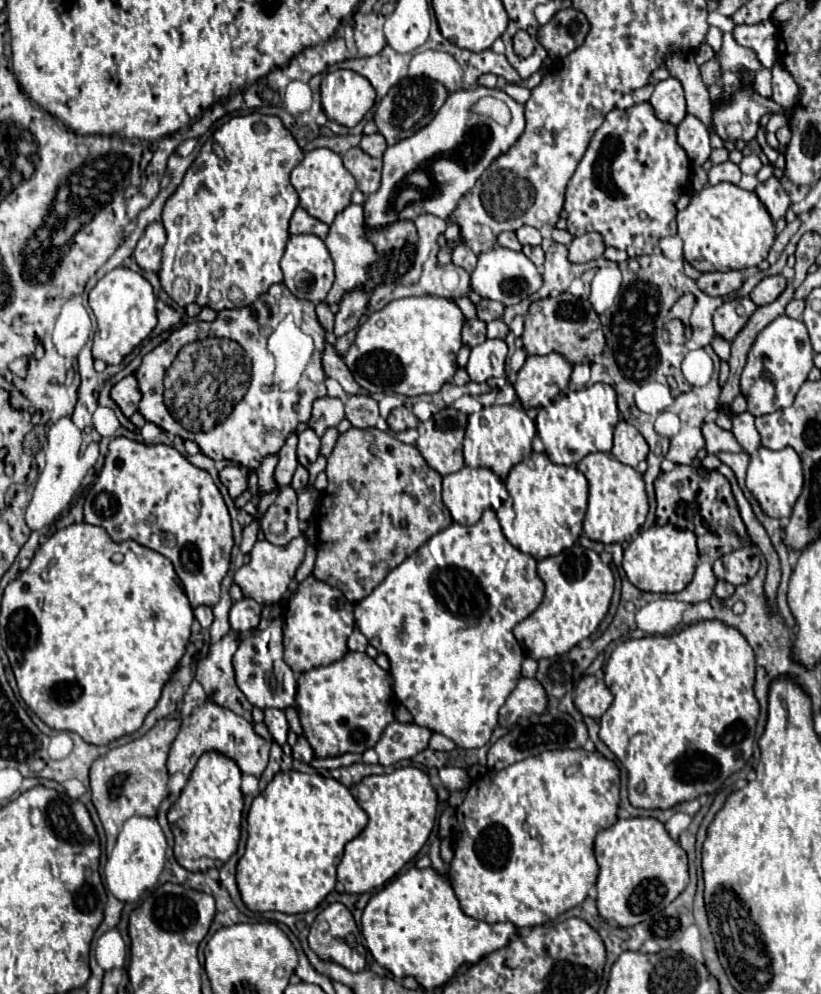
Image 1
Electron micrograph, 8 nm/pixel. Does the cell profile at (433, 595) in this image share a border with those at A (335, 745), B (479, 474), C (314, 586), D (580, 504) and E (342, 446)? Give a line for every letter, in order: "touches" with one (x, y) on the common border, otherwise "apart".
A: touches (392, 688)
B: touches (476, 522)
C: touches (353, 615)
D: touches (509, 541)
E: touches (403, 561)

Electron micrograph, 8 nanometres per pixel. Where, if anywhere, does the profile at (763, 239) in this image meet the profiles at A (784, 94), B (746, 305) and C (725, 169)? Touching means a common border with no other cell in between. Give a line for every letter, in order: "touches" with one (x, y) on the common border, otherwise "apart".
A: apart
B: apart
C: touches (723, 181)

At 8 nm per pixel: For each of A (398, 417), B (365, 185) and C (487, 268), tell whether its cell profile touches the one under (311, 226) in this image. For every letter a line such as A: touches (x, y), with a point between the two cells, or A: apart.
A: apart
B: apart
C: apart

